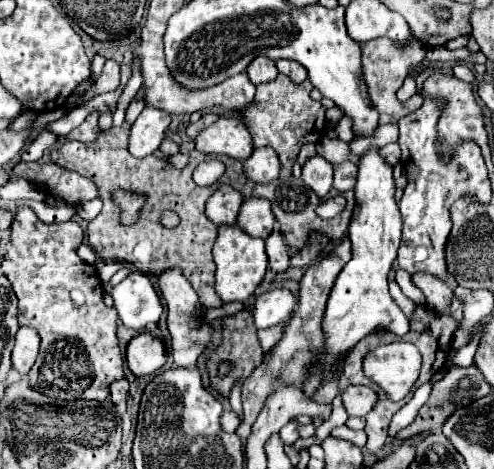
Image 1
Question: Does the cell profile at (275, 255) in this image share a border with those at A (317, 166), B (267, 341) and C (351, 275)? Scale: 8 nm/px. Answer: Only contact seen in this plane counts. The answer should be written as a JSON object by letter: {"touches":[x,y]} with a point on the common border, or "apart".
{"A":"apart","B":"apart","C":"apart"}

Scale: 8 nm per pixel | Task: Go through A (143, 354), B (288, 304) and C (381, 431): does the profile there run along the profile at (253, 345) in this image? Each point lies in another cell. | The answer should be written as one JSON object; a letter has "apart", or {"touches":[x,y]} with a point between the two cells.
{"A":"apart","B":{"touches":[253,320]},"C":"apart"}

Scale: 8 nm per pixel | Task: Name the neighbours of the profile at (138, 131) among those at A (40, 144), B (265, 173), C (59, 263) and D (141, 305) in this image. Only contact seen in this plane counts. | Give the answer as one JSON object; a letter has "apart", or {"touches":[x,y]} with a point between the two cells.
{"A":"apart","B":"apart","C":"apart","D":"apart"}

